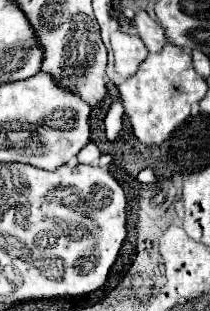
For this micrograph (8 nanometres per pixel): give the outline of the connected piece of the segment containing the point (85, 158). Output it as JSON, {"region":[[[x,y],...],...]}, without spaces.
{"region":[[[88,142],[80,152],[78,152],[78,161],[83,164],[96,164],[102,153],[98,148],[98,144],[94,142]]]}

